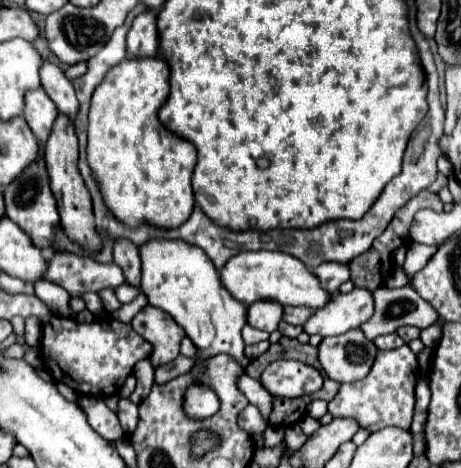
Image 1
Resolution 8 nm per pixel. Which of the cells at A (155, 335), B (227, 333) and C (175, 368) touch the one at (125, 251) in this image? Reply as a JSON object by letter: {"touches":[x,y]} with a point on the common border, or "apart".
{"A":"apart","B":{"touches":[140,266]},"C":"apart"}

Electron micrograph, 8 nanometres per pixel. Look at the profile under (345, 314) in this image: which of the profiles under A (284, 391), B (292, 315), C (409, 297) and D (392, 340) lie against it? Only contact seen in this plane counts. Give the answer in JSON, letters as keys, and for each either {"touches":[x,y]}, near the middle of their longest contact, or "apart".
{"A":"apart","B":{"touches":[308,318]},"C":{"touches":[373,309]},"D":"apart"}

